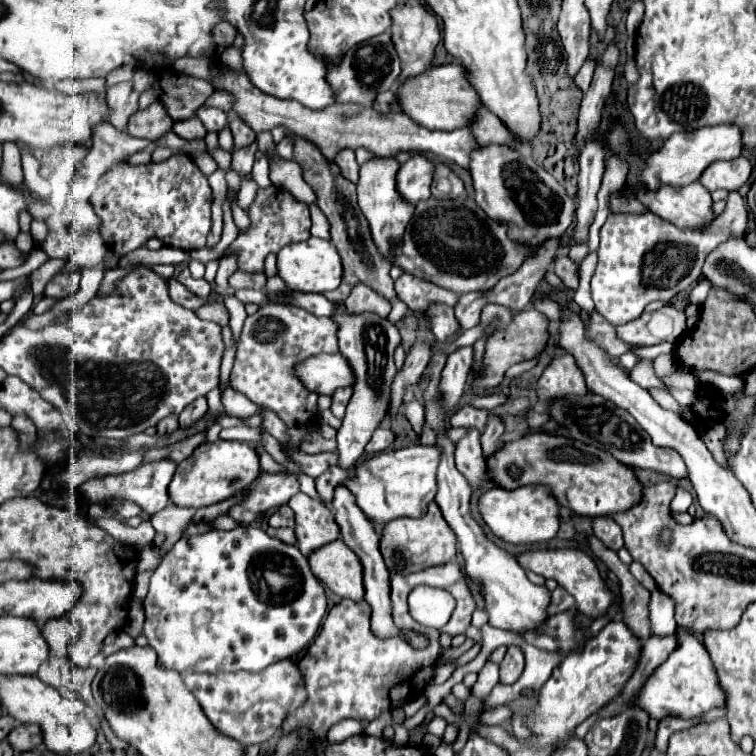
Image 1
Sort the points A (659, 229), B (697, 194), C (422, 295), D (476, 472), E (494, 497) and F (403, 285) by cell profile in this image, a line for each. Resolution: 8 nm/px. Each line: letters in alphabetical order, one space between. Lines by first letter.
A
B
C F
D
E

